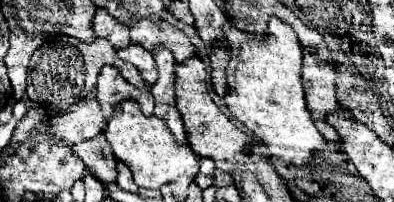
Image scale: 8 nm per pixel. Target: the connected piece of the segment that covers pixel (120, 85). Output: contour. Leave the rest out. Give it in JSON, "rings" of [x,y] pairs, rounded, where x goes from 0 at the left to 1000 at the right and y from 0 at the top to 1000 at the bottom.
{"rings":[[[266,322],[251,361],[251,401],[246,401],[246,490],[256,510],[256,540],[261,540],[261,569],[266,579],[282,579],[282,550],[297,510],[317,500],[317,490],[338,490],[353,510],[358,550],[368,569],[388,569],[388,490],[383,490],[383,460],[373,441],[348,441],[338,431],[332,411],[322,411],[307,361],[282,332],[282,322]]]}

